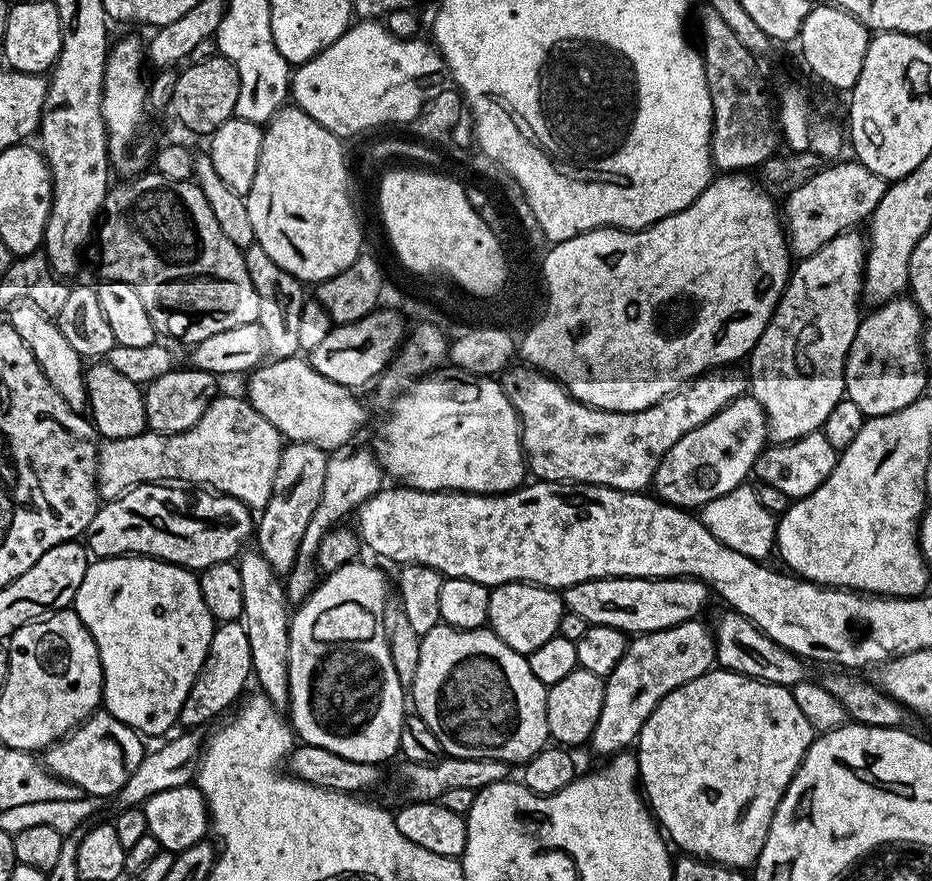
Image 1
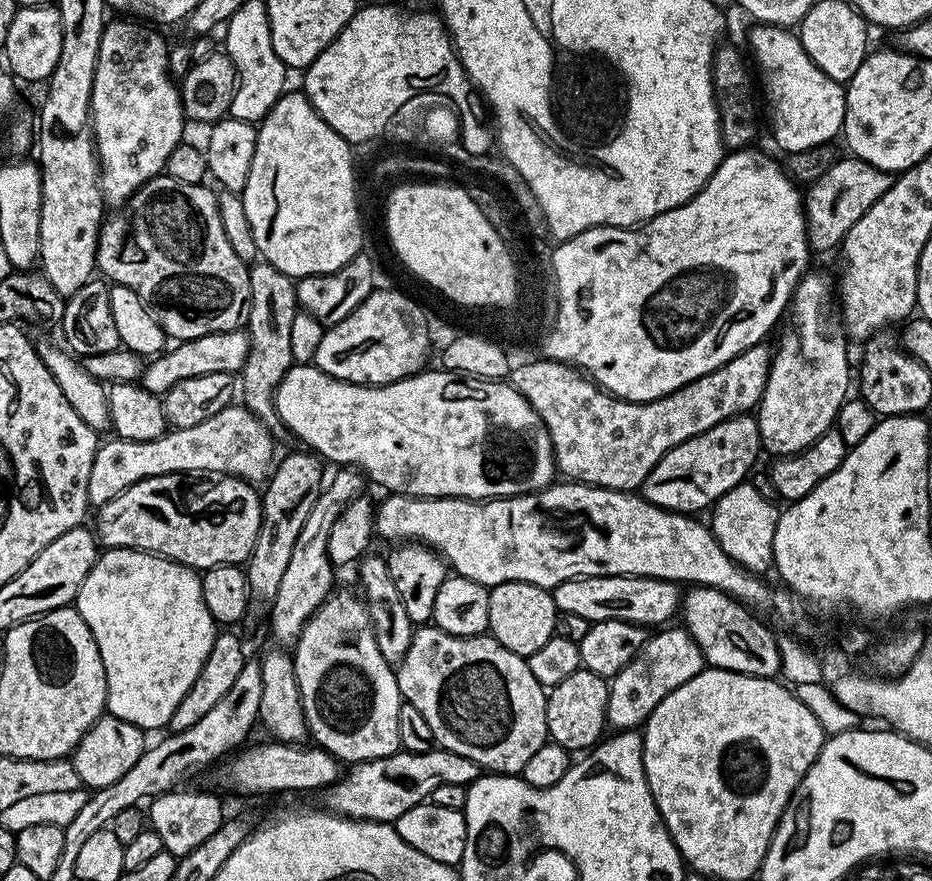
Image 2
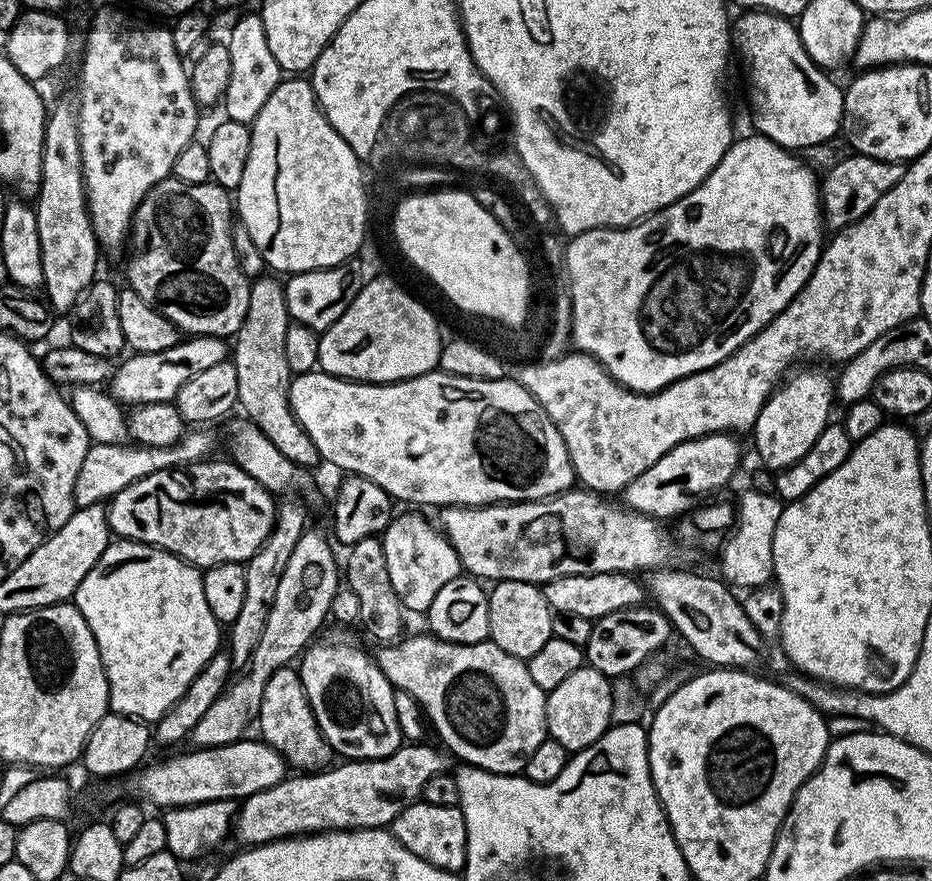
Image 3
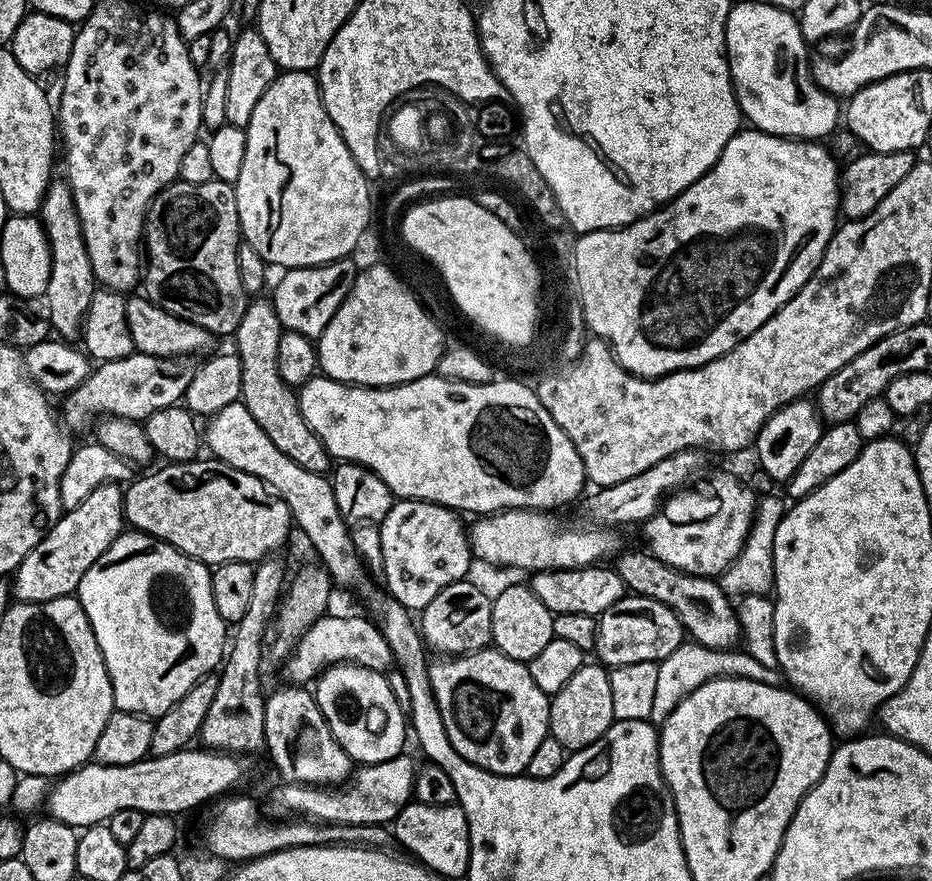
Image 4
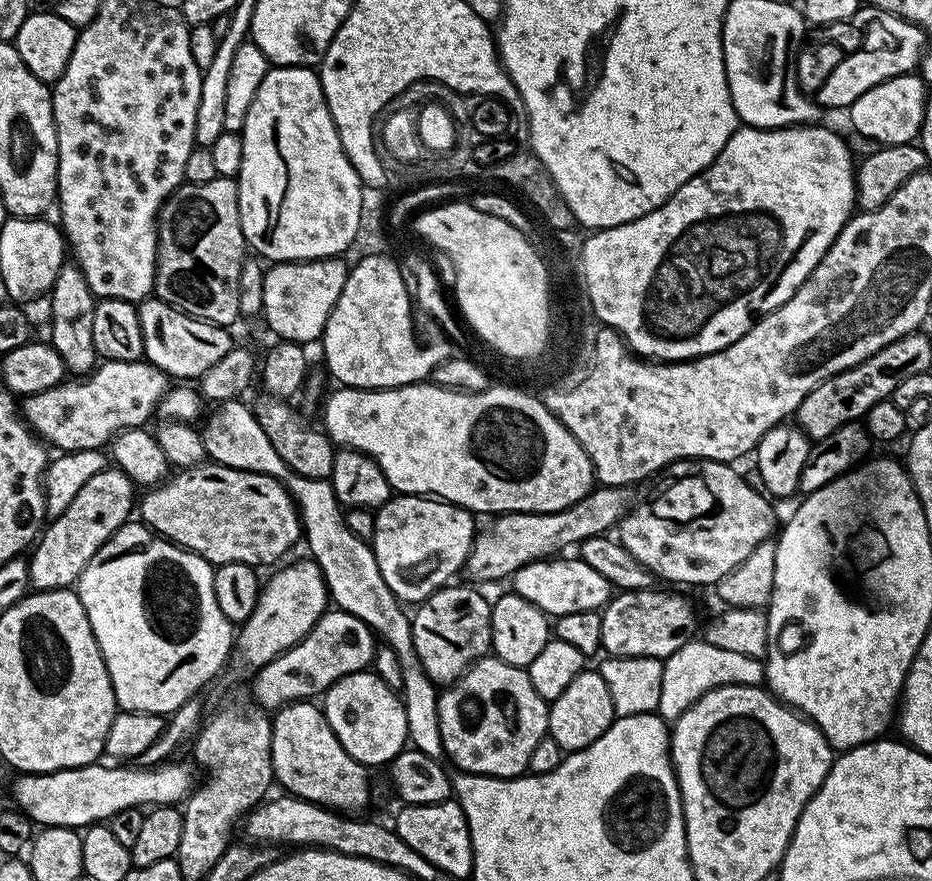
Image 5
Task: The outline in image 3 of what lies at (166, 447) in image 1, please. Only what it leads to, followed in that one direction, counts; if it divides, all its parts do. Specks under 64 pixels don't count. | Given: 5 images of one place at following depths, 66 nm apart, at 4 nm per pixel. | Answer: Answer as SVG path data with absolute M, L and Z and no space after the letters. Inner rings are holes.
M192 430L181 438L173 448L146 448L123 444L94 444L89 443L88 453L82 462L82 470L78 470L78 478L74 482L74 498L77 508L104 504L111 501L126 486L134 486L142 478L154 474L163 468L175 468L185 464L195 464L207 457L212 448L212 440L207 431Z

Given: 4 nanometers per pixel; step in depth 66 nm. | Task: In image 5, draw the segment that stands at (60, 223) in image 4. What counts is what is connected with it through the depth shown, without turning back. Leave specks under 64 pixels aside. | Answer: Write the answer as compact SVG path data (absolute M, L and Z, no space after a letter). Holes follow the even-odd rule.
M75 263L61 266L50 291L52 298L52 337L50 343L64 359L65 369L72 374L88 374L97 367L98 357L94 350L94 310L97 297L90 290L82 270Z

